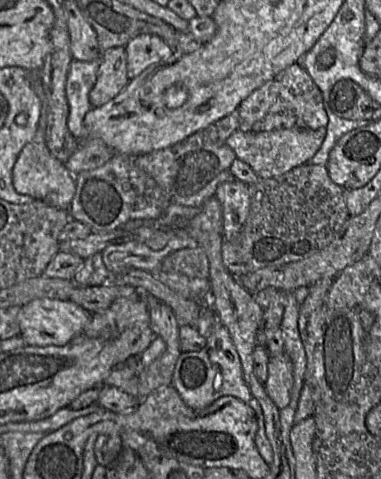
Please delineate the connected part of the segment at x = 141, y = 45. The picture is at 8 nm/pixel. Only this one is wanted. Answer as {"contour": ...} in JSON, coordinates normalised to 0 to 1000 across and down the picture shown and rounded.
{"contour":[[[367,71],[328,94],[333,157],[349,165],[391,138],[449,129],[462,111],[409,71]]]}

